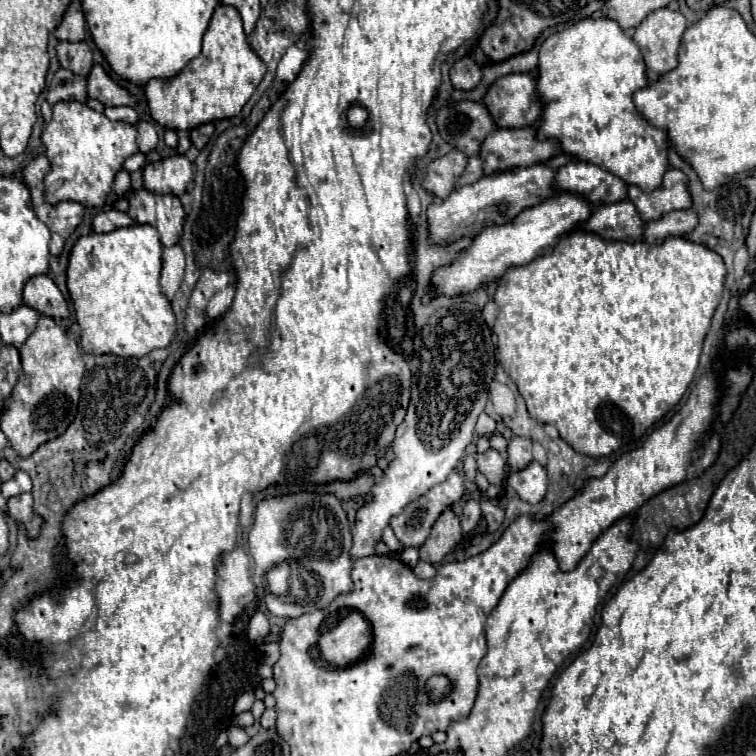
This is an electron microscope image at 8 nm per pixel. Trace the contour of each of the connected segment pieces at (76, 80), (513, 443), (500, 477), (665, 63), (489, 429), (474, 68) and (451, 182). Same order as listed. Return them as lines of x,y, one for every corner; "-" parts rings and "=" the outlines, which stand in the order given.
60,68
54,74
54,80
48,88
48,104
54,106
60,100
76,100
76,102
86,102
86,78
80,78
72,74
70,70
=
512,436
512,440
508,442
508,466
510,466
510,470
512,472
524,470
524,466
528,466
530,462
532,462
532,440
=
488,450
484,454
476,454
476,462
478,462
478,470
488,478
490,484
502,486
506,470
504,470
504,458
496,452
496,450
=
660,8
646,16
632,38
640,46
648,70
666,74
678,66
678,48
684,30
686,18
680,12
=
480,414
476,422
476,434
478,436
492,436
496,432
496,422
488,414
=
462,58
458,60
452,70
450,70
450,80
454,84
454,88
458,90
474,90
480,80
482,80
484,72
482,72
482,66
474,60
474,58
=
452,150
450,154
430,162
428,174
424,178
424,188
436,194
438,198
448,198
458,184
464,168
468,164
468,156
462,150

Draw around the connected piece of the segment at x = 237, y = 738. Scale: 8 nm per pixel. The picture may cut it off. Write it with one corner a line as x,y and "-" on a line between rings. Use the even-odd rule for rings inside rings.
232,726
228,730
228,736
230,736
230,746
234,746
234,748
240,748
240,746
244,746
250,740
248,734
242,728
236,728
236,726

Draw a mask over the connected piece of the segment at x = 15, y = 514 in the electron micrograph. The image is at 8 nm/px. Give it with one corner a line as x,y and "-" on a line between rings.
26,492
26,494
20,494
20,496
14,496
8,500
8,512
10,516
18,522
18,524
24,524
26,526
26,532
28,536
36,536
38,534
38,528
40,528
40,522
32,510
32,494

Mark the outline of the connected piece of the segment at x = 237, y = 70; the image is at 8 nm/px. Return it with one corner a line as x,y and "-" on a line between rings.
218,6
204,34
202,54
188,68
168,80
150,80
144,88
152,120
160,126
190,132
196,126
238,116
266,74
266,64
250,50
240,14
232,6

